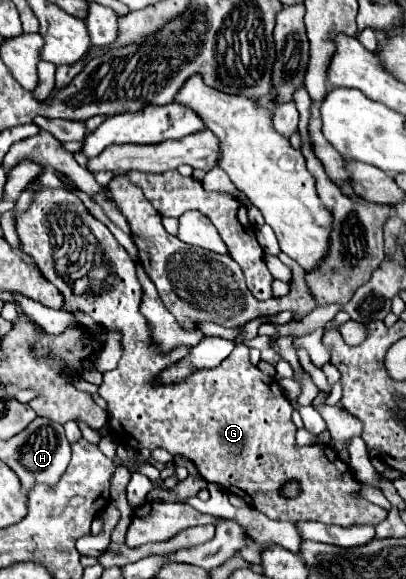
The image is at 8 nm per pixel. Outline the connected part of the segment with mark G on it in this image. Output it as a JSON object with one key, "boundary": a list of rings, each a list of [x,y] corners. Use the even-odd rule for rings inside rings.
{"boundary":[[[36,190],[30,208],[16,216],[16,232],[20,238],[20,248],[38,264],[42,274],[60,290],[64,298],[62,306],[64,312],[80,310],[92,316],[92,320],[98,326],[108,330],[118,330],[122,334],[124,354],[118,366],[112,372],[106,372],[106,378],[98,390],[98,394],[108,404],[110,428],[114,432],[114,438],[122,446],[130,446],[132,450],[164,448],[172,456],[186,458],[198,468],[200,476],[206,482],[220,484],[220,488],[240,496],[242,500],[246,500],[248,506],[264,512],[272,520],[288,520],[288,522],[316,520],[322,524],[336,524],[336,526],[348,526],[348,524],[376,526],[386,518],[388,512],[384,508],[356,496],[360,492],[360,484],[356,482],[348,464],[344,464],[338,458],[332,446],[314,444],[312,450],[296,448],[294,444],[296,426],[292,422],[292,406],[284,396],[280,384],[274,378],[262,374],[256,366],[252,366],[250,350],[244,344],[238,344],[234,352],[216,368],[196,370],[184,382],[178,384],[166,384],[166,386],[154,384],[154,378],[166,368],[176,366],[184,356],[190,354],[190,348],[182,346],[168,354],[156,348],[150,324],[140,314],[142,286],[136,278],[136,264],[128,256],[128,252],[116,242],[112,232],[102,222],[98,222],[84,208],[84,204],[68,204],[66,192]],[[290,480],[296,480],[300,486],[296,498],[284,498],[280,494],[280,488]]]}

